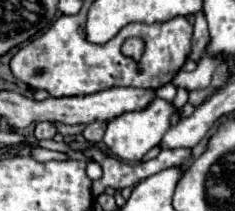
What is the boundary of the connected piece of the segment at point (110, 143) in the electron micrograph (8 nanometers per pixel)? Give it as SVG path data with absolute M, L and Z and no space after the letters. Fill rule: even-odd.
M154 98L154 102L150 102L150 106L136 110L136 112L126 112L126 114L110 120L102 140L112 150L112 154L116 154L118 158L128 160L128 162L138 162L144 158L146 152L150 152L156 144L160 144L162 136L170 128L170 118L174 112L176 112L176 108L172 102L162 100L162 98Z

